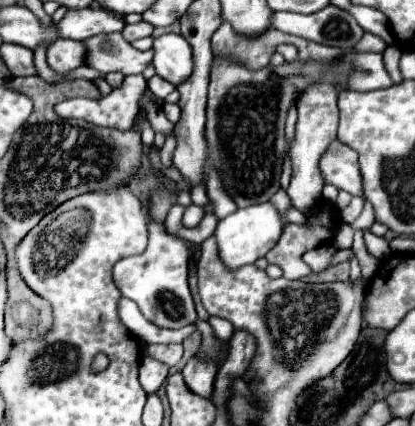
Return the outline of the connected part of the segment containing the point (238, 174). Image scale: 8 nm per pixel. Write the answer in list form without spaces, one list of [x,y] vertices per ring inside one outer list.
[[[353,53],[329,65],[293,61],[275,69],[265,67],[263,71],[249,71],[243,65],[213,61],[205,123],[207,165],[219,173],[225,191],[235,199],[237,207],[267,203],[271,195],[279,191],[287,109],[313,81],[347,83],[355,91],[385,89],[393,85],[383,67],[383,55],[379,53]]]

